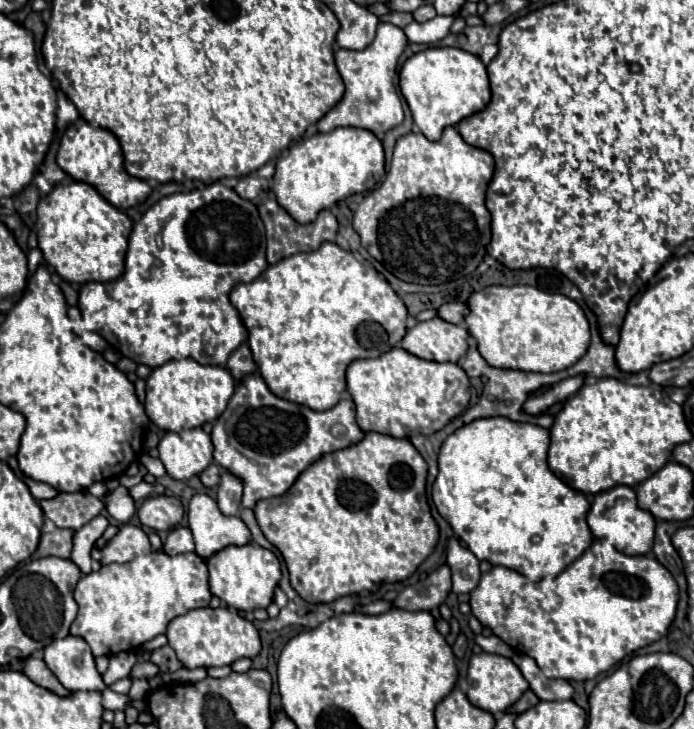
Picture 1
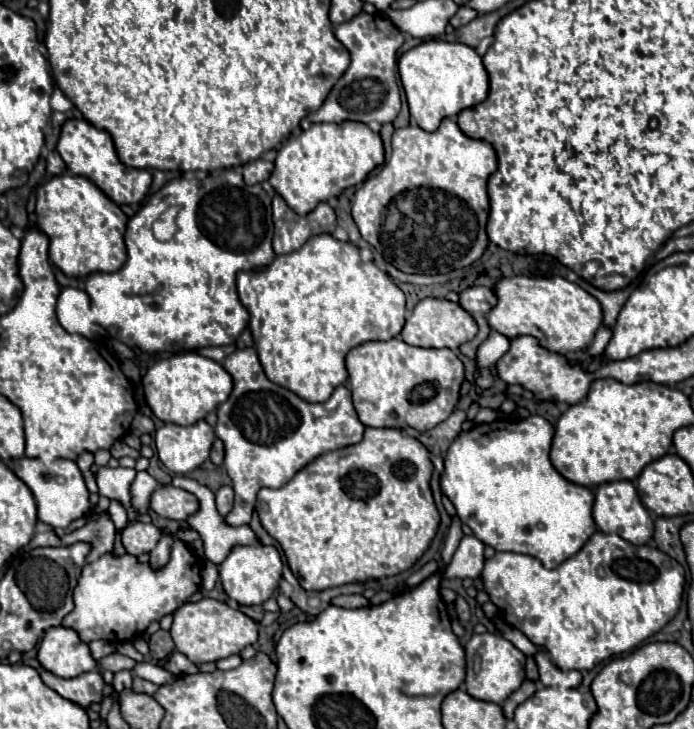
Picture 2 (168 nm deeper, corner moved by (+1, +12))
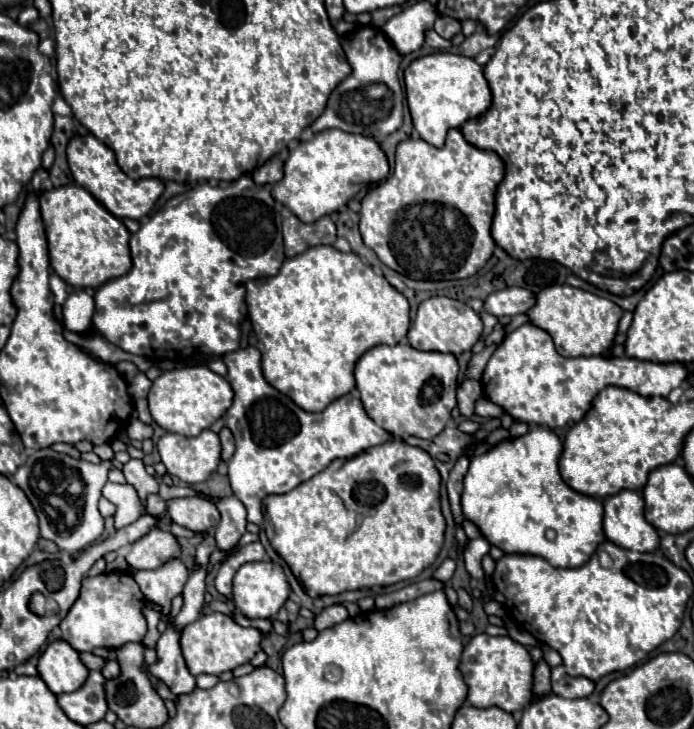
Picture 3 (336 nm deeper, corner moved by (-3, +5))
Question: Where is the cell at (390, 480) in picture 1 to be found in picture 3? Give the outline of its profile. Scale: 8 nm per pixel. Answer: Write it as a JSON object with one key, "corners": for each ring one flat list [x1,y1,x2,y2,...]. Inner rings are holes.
{"corners":[[400,439,370,447,350,459,334,459,324,471,284,495,264,499,264,531,310,597,338,595,372,585,394,585,430,567,444,543,446,521,440,511,440,473,432,457]]}

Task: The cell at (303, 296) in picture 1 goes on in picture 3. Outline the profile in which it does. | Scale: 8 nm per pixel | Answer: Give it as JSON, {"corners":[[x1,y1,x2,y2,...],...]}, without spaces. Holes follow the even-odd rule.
{"corners":[[320,245,296,255,296,259,286,259,278,275,246,283,248,315,258,337,264,379,304,411,324,411,328,403,350,393,356,387,354,365,368,349,380,343,396,345,406,337,410,325,408,301,400,289,390,283,390,277,396,277,406,285,403,281,406,276,384,266,378,259,378,267,372,267,364,257,358,257,352,247,350,252,344,253]]}

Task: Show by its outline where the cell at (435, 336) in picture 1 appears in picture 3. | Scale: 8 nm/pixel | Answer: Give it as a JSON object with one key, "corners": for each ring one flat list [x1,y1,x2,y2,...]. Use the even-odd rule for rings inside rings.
{"corners":[[430,297,422,301,418,307,418,315,408,331,408,339,414,349,454,353,454,355,470,351,480,335,482,335,480,315,470,305,450,297]]}

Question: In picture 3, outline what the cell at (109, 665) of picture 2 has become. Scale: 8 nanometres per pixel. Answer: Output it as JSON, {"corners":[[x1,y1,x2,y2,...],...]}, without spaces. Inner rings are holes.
{"corners":[[80,653,80,661,88,667,88,669,102,669,102,665,104,665,104,659,102,657,98,657,98,655,94,655,94,653]]}

